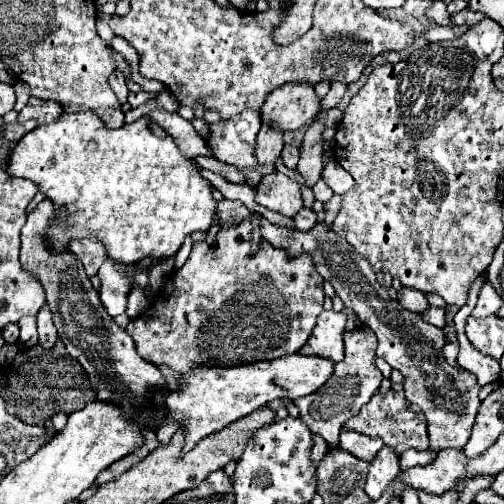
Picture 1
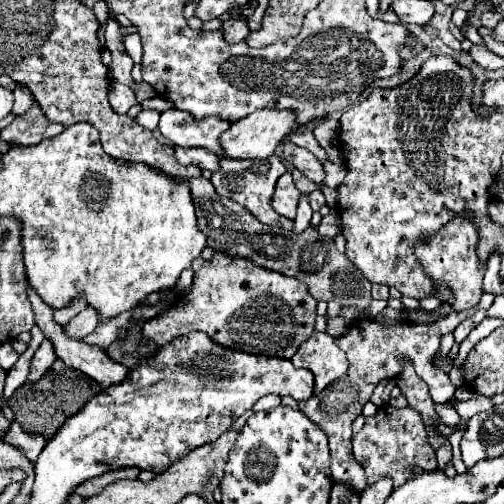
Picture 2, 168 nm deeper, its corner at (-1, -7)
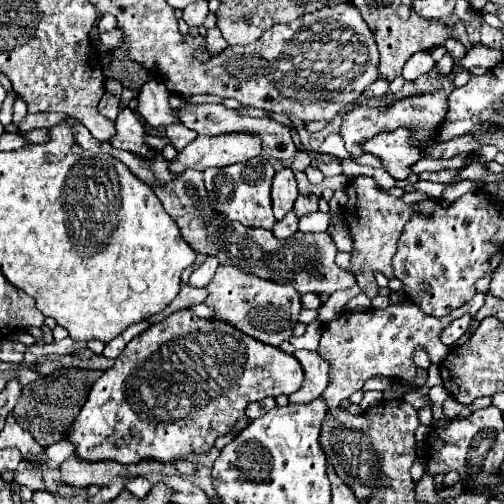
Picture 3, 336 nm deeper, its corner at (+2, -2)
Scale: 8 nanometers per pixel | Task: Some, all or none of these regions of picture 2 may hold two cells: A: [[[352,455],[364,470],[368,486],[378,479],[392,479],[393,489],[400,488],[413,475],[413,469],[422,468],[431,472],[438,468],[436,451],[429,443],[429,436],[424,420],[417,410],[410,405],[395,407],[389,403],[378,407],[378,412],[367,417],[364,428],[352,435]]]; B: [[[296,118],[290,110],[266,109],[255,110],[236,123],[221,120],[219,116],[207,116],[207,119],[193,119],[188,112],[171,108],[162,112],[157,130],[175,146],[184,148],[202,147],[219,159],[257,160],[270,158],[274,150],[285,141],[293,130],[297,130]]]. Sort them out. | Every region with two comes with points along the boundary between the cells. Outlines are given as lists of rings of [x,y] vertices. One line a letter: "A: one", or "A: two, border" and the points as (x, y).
A: one
B: two, border (230, 123), (218, 138), (223, 158)

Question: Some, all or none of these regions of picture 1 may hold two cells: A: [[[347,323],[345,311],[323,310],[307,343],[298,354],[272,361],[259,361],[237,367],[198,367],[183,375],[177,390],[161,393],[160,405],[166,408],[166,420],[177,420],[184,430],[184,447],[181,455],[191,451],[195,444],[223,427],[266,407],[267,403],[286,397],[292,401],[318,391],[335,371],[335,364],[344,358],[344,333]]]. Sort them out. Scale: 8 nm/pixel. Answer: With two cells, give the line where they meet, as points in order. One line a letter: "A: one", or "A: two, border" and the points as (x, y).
A: two, border (299, 353), (326, 356), (336, 362)

